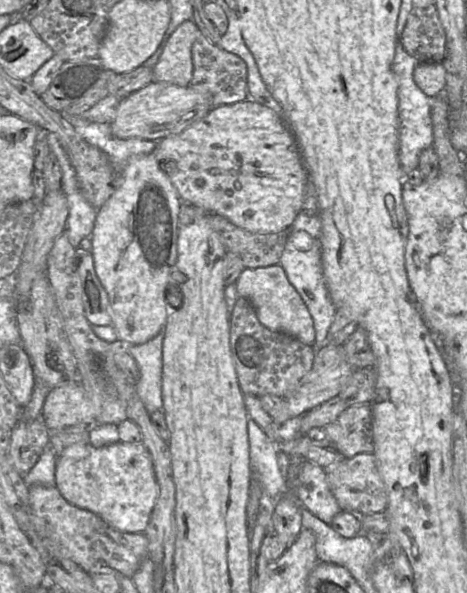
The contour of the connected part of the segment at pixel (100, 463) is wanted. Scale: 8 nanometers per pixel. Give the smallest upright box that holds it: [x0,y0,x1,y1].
[55,442,159,533]

